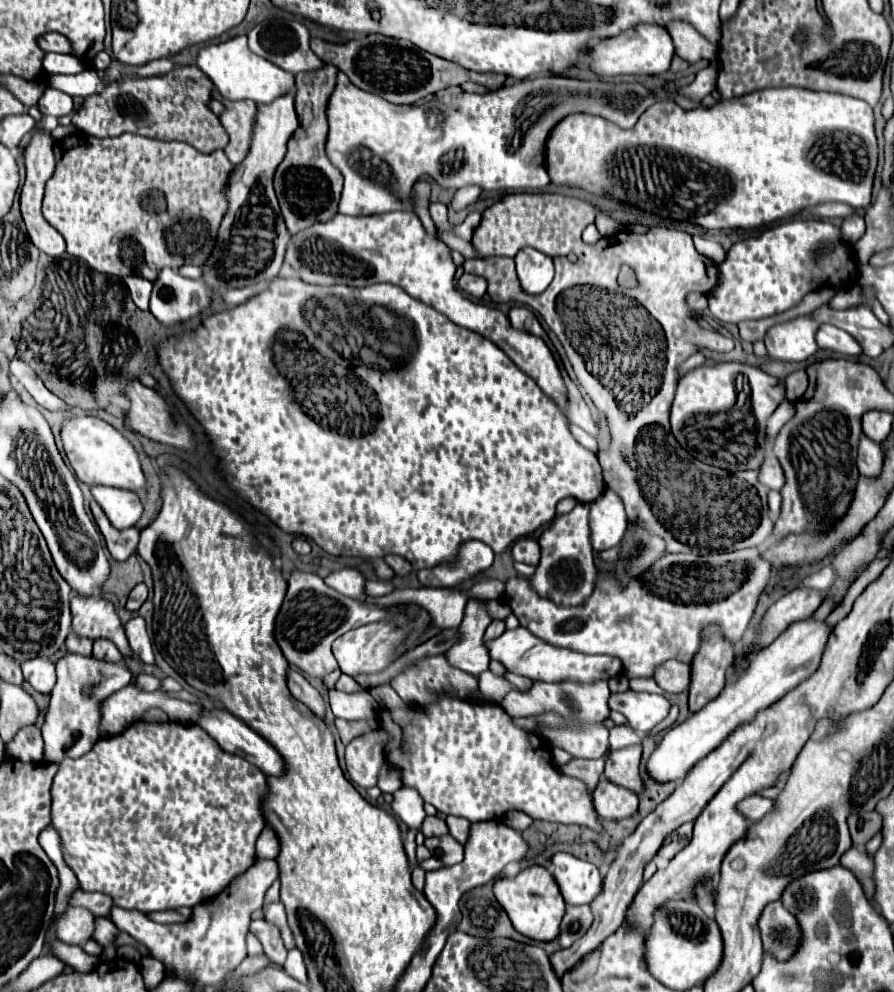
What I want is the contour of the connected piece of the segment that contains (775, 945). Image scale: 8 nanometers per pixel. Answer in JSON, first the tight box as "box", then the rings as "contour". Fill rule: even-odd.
{"box":[759,901,803,961],"contour":[[[771,901],[765,905],[759,917],[759,931],[763,951],[777,961],[789,961],[799,951],[803,941],[797,917],[787,911],[781,901]]]}

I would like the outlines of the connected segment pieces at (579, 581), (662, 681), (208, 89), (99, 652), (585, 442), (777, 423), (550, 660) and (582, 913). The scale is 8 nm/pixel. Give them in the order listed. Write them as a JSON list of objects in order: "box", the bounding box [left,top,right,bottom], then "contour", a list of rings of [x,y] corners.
[{"box":[531,503,595,605],"contour":[[[577,503],[573,511],[565,515],[555,515],[551,525],[539,537],[541,561],[537,573],[531,577],[531,585],[539,595],[561,603],[561,605],[579,605],[591,595],[595,587],[595,563],[591,547],[591,529],[589,529],[589,505]]]},{"box":[655,661,691,693],"contour":[[[667,661],[655,669],[655,681],[667,693],[683,693],[691,683],[691,667],[679,661]]]},{"box":[73,67,229,153],"contour":[[[175,67],[157,77],[131,77],[115,81],[103,93],[85,99],[83,107],[73,115],[73,125],[93,137],[119,137],[123,133],[139,133],[147,139],[183,141],[201,153],[225,149],[229,135],[219,117],[211,111],[209,101],[215,85],[199,67]]]},{"box":[93,639,123,663],"contour":[[[97,639],[97,641],[93,643],[93,655],[95,655],[95,657],[99,657],[99,659],[113,661],[113,663],[123,661],[121,651],[119,651],[119,649],[115,647],[115,643],[113,643],[113,641],[109,641],[109,639]]]},{"box":[569,423,597,451],"contour":[[[569,423],[569,429],[571,429],[573,437],[575,437],[583,447],[587,447],[587,449],[591,449],[591,451],[597,451],[597,441],[595,441],[591,435],[587,435],[581,427],[577,427],[577,425]]]},{"box":[765,399,794,438],"contour":[[[785,399],[768,419],[765,435],[768,438],[775,438],[781,427],[794,416],[794,413],[794,403]]]},{"box":[487,627,623,683],"contour":[[[525,627],[505,631],[501,637],[487,643],[491,659],[497,659],[505,665],[507,671],[537,679],[537,681],[575,681],[575,683],[595,683],[611,681],[623,673],[623,663],[611,655],[585,655],[567,647],[555,647],[539,637],[535,637]]]},{"box":[559,905,593,947],"contour":[[[589,905],[583,907],[567,907],[567,913],[561,923],[561,935],[559,935],[559,945],[561,947],[571,947],[577,939],[581,939],[587,929],[593,923],[593,911]]]}]

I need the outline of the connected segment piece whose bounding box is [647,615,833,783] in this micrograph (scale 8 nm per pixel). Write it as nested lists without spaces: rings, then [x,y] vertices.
[[[813,615],[791,623],[771,645],[767,645],[753,657],[745,675],[741,675],[735,683],[727,681],[717,699],[707,703],[707,707],[703,707],[695,715],[691,715],[685,723],[667,731],[667,735],[647,761],[647,773],[659,783],[681,783],[683,775],[687,775],[687,771],[691,769],[691,763],[697,763],[699,759],[703,759],[703,755],[707,755],[707,751],[719,747],[719,743],[731,731],[735,731],[735,727],[747,723],[759,709],[773,705],[791,689],[795,689],[801,681],[811,677],[821,663],[831,633],[833,627],[825,619],[817,621]]]

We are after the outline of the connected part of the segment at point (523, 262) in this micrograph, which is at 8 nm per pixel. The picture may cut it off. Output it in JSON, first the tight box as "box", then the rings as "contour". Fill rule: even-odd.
{"box":[515,247,553,295],"contour":[[[525,247],[519,251],[519,255],[515,255],[515,263],[521,287],[531,295],[543,293],[545,287],[553,281],[553,275],[547,275],[547,255],[541,251]]]}

